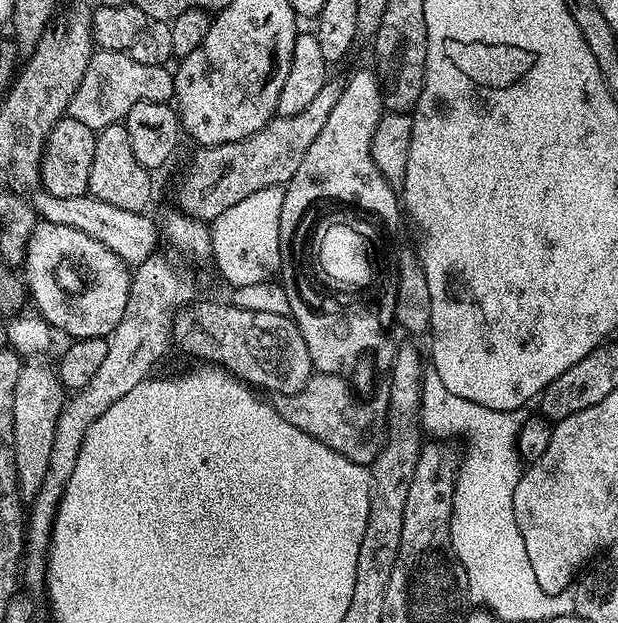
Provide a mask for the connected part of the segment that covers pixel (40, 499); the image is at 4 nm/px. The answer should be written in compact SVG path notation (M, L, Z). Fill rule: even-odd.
M156 251L145 263L134 266L129 287L129 299L121 323L106 338L109 352L104 362L85 387L74 390L66 398L61 415L57 419L57 435L53 435L53 453L49 455L49 471L41 479L41 491L30 498L29 512L25 517L25 540L23 543L23 560L21 562L21 581L26 585L46 586L47 553L51 550L51 528L59 510L69 475L77 467L77 455L89 427L117 399L129 395L137 383L152 376L151 368L162 359L173 345L175 314L185 305L196 300L195 281L187 273L182 273L162 252ZM31 505L31 507L30 507Z

